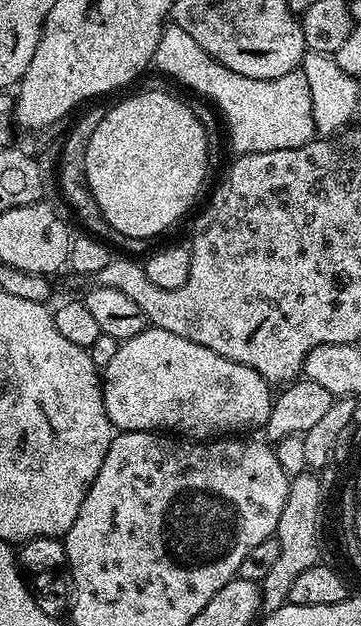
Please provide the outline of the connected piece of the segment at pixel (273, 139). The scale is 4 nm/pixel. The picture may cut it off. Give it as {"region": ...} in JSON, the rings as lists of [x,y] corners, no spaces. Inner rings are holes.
{"region":[[[173,25],[162,28],[152,63],[168,78],[211,99],[222,110],[222,119],[230,130],[230,143],[238,155],[296,149],[315,138],[312,89],[308,89],[308,77],[301,69],[275,79],[253,79],[232,73],[232,69],[204,53],[204,49],[184,33],[184,29]]]}

